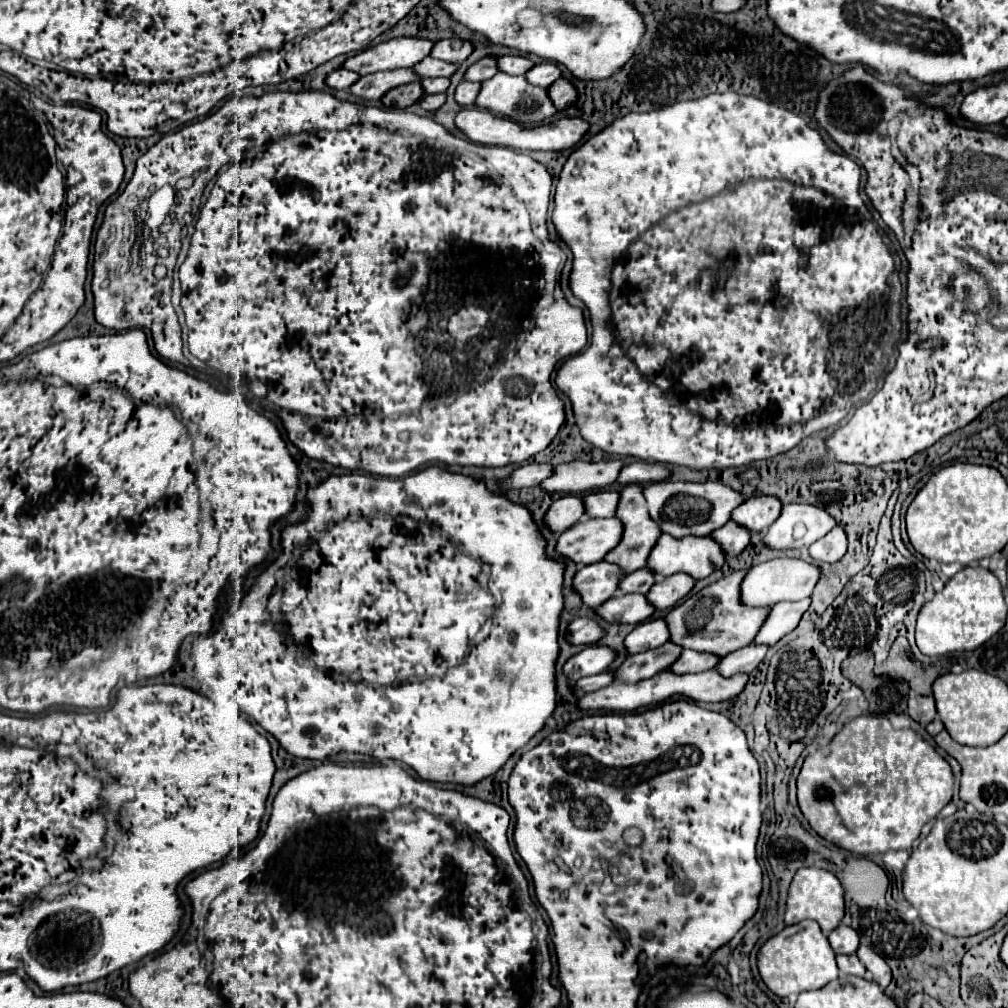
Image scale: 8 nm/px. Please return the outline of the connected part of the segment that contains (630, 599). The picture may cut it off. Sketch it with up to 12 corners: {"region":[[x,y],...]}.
{"region":[[643,594],[609,598],[597,608],[605,622],[641,624],[655,608]]}

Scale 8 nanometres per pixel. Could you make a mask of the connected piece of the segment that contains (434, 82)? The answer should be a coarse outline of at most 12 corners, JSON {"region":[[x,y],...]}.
{"region":[[423,78],[425,92],[445,92],[449,78]]}

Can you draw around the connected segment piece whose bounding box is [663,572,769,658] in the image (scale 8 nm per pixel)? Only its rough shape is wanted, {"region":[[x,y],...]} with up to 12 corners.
{"region":[[733,572],[663,618],[671,642],[719,658],[749,646],[769,608]]}

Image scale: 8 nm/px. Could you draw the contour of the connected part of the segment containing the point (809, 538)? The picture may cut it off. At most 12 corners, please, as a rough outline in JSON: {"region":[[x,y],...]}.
{"region":[[785,504],[769,526],[769,550],[811,546],[835,528],[811,504]]}

